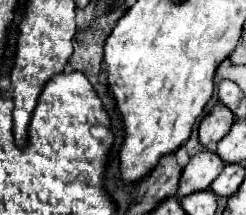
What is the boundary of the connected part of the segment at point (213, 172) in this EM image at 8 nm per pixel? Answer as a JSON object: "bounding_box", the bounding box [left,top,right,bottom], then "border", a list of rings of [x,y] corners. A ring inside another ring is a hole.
{"bounding_box":[178,150,226,198],"border":[[[202,150],[202,152],[194,154],[182,172],[178,198],[186,196],[188,192],[208,188],[212,184],[212,180],[224,170],[224,166],[226,166],[224,160],[212,150]]]}

